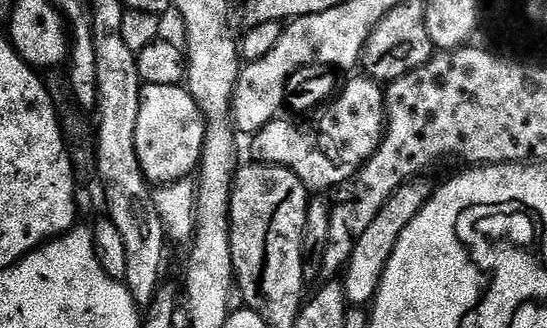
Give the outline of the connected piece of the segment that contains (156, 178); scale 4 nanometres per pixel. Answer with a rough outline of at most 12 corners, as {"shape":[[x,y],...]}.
{"shape":[[187,89],[140,90],[135,161],[155,186],[191,177],[205,120]]}

